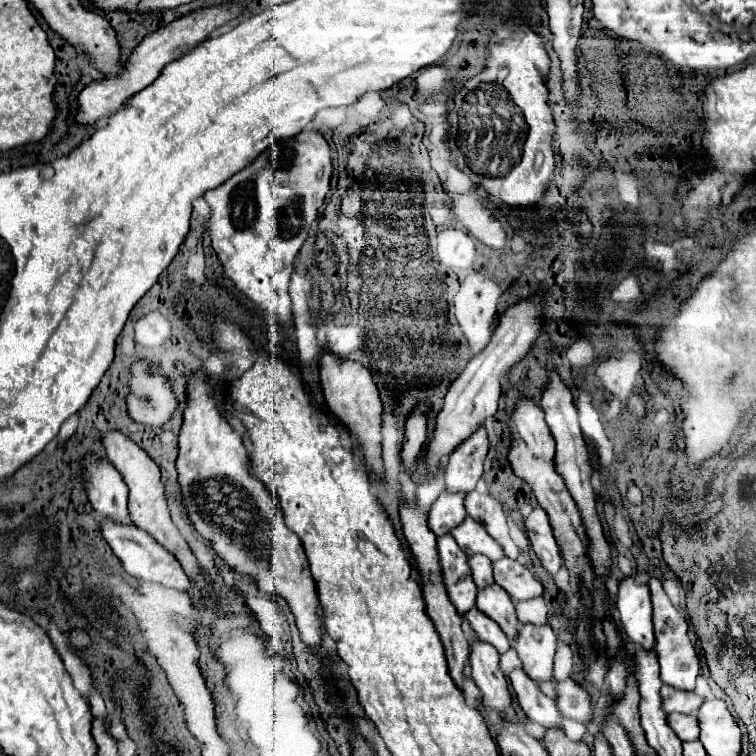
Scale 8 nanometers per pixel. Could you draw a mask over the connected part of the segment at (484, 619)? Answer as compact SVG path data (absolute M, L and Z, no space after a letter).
M472 608L468 610L466 614L466 620L470 622L472 630L476 632L476 636L482 640L482 642L488 642L492 644L498 654L504 654L508 648L510 648L510 640L506 638L506 634L500 630L500 626L496 626L496 622L492 622L486 614L482 614L478 608Z

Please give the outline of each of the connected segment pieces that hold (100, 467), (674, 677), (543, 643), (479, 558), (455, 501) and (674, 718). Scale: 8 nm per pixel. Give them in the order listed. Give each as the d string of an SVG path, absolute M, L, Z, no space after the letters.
M88 454L84 458L84 480L88 498L102 518L116 524L132 524L128 516L128 486L110 462Z
M650 578L648 588L650 588L650 596L652 596L652 608L654 608L654 614L652 614L654 632L656 632L654 650L656 650L658 664L660 664L660 680L678 690L694 690L696 676L700 672L700 660L698 660L694 644L688 638L688 624L686 624L684 616L680 614L680 610L676 610L672 606L672 602L666 596L666 592L662 590L662 582L658 578Z
M522 624L512 644L532 680L552 680L556 634L548 624Z
M474 554L468 558L468 564L470 564L470 570L472 570L472 578L474 578L474 584L478 588L486 588L494 582L492 578L492 562L488 558L484 558L482 554Z
M442 492L436 502L432 504L432 510L428 514L428 528L436 534L448 534L452 528L456 528L464 518L466 518L466 510L464 510L464 496L466 494L450 494L450 492Z
M668 714L668 726L672 726L674 734L686 742L686 740L698 740L700 728L694 714Z

